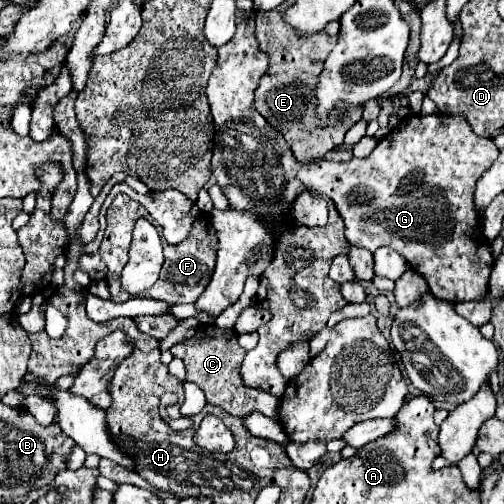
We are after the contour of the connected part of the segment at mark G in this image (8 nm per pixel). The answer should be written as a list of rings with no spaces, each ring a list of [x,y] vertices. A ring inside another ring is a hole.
[[[408,115],[406,119],[402,119],[402,123],[392,129],[392,133],[388,137],[384,137],[378,147],[364,159],[358,159],[358,157],[352,157],[350,161],[344,161],[344,163],[336,163],[336,161],[326,161],[326,159],[320,159],[320,161],[314,161],[314,163],[308,163],[304,165],[300,171],[298,171],[298,179],[312,191],[316,193],[322,193],[326,197],[330,197],[334,203],[336,203],[336,209],[338,213],[342,215],[344,223],[346,223],[346,239],[350,241],[350,245],[354,247],[362,247],[362,249],[368,249],[368,251],[376,251],[378,247],[392,247],[394,251],[398,251],[414,271],[418,271],[426,281],[428,281],[428,287],[430,287],[430,293],[436,295],[438,299],[446,299],[450,303],[458,303],[458,301],[478,301],[482,299],[486,293],[488,293],[488,279],[490,279],[490,271],[492,271],[492,265],[494,265],[494,257],[492,257],[492,249],[490,249],[490,243],[488,239],[484,239],[484,233],[480,231],[480,215],[476,211],[476,205],[474,205],[474,189],[476,189],[476,181],[484,175],[486,169],[490,169],[492,161],[498,157],[498,147],[494,145],[492,139],[486,139],[486,137],[478,137],[468,121],[464,117],[452,117],[452,115]]]

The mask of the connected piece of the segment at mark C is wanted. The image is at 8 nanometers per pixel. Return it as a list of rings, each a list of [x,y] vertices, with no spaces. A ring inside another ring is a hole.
[[[200,325],[200,331],[196,331],[192,339],[184,339],[184,343],[176,343],[176,347],[172,347],[170,353],[184,361],[186,381],[196,383],[206,393],[208,403],[236,417],[246,417],[254,411],[260,411],[262,415],[276,419],[276,407],[280,405],[280,399],[258,389],[246,389],[242,385],[240,365],[246,351],[238,345],[236,339],[238,339],[238,333],[234,329],[220,329],[216,325]]]

